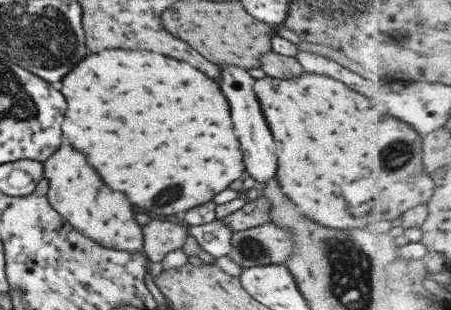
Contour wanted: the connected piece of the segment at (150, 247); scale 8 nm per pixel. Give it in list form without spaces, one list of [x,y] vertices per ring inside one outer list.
[[[148,221],[142,227],[144,249],[148,252],[148,260],[152,263],[162,259],[175,249],[181,249],[186,242],[188,227],[168,221]]]

